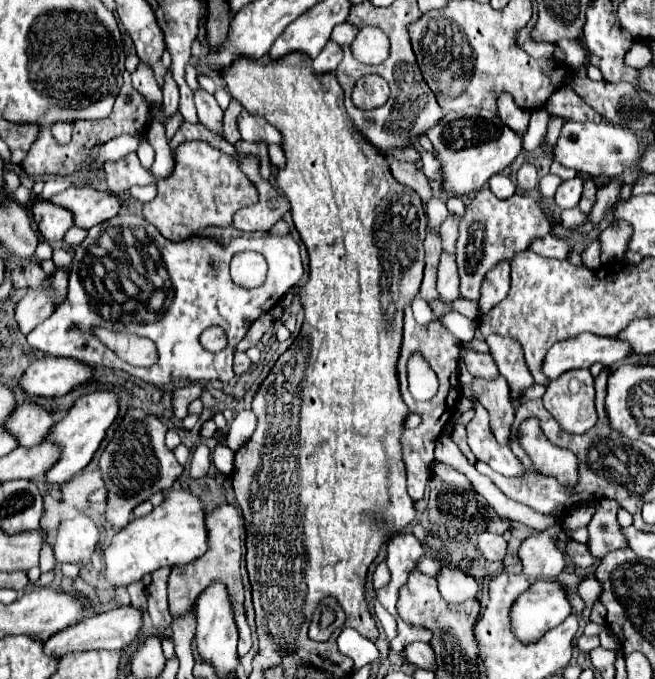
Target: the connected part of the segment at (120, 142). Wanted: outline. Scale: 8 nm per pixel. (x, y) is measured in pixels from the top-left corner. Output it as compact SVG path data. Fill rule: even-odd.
M135 134L135 136L117 136L117 138L111 138L109 142L105 142L101 148L99 148L99 156L97 156L97 162L93 164L93 168L97 168L99 164L107 162L107 160L119 160L119 158L125 158L127 154L135 152L139 142L145 140L147 136L145 134Z

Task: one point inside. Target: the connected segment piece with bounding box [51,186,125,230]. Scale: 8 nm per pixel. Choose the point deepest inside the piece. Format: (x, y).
(90, 206)

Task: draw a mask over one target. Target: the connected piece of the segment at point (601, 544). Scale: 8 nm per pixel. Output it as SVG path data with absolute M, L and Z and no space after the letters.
M599 500L597 510L589 522L589 550L593 556L601 558L611 550L625 548L625 534L617 522L617 512L621 506L615 500Z

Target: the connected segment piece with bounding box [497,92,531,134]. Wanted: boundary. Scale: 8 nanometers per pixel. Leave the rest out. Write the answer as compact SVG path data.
M505 92L497 98L497 114L501 118L501 122L505 122L509 128L513 128L515 132L525 132L531 112L525 112L525 108L517 108L517 104L513 102L513 98Z

